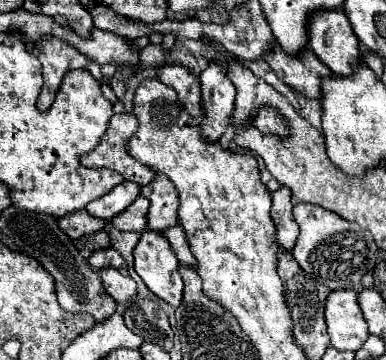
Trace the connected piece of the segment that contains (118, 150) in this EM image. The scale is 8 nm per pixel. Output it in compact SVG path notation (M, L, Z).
M113 114L99 144L89 154L81 156L81 164L89 168L111 168L119 172L125 180L137 182L139 186L149 184L155 172L145 164L137 162L135 158L131 158L125 150L125 142L135 132L135 128L137 120L133 114Z

